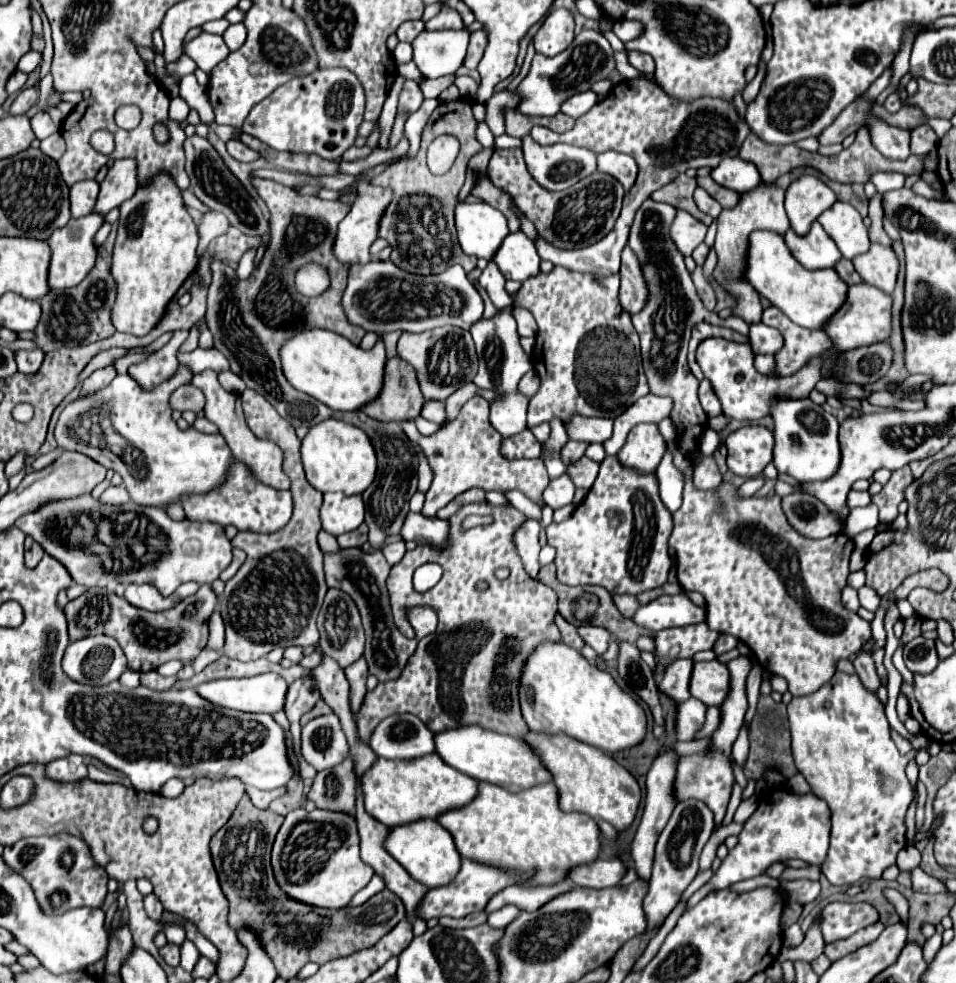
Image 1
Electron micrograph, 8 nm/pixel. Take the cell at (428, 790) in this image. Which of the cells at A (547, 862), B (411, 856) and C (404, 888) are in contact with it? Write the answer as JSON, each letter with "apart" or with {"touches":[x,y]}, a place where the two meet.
{"A":{"touches":[463,805]},"B":{"touches":[413,820]},"C":{"touches":[365,809]}}

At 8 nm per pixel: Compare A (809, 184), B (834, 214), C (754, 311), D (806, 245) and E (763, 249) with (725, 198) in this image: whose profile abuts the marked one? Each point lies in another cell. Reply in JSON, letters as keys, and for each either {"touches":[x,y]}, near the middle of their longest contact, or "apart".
{"A":"apart","B":"apart","C":{"touches":[735,205]},"D":"apart","E":"apart"}

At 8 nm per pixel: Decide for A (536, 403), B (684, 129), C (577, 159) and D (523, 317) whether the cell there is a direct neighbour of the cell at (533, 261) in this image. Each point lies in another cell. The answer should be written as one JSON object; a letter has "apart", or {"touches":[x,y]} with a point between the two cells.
{"A":{"touches":[531,277]},"B":{"touches":[537,251]},"C":"apart","D":"apart"}

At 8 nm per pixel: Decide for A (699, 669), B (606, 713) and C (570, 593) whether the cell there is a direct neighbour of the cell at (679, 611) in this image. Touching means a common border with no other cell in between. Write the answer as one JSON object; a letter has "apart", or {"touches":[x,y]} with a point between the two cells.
{"A":"apart","B":"apart","C":{"touches":[643,627]}}

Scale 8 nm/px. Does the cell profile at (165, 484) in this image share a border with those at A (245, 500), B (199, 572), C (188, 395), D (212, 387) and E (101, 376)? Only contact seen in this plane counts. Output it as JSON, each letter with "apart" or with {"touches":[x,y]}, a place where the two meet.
{"A":{"touches":[213,489]},"B":{"touches":[155,506]},"C":{"touches":[173,392]},"D":{"touches":[226,444]},"E":{"touches":[100,388]}}

